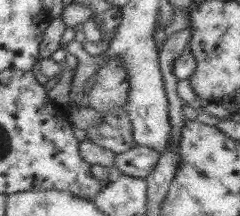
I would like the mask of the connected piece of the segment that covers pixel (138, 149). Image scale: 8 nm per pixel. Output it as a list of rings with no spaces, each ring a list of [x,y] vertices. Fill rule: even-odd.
[[[136,145],[127,152],[117,153],[113,166],[123,175],[144,179],[155,166],[159,155],[151,147]]]

